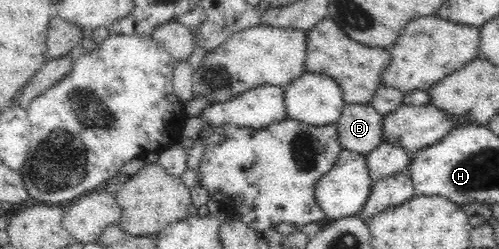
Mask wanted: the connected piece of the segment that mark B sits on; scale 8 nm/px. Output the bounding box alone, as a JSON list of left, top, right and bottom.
[335,104,383,155]

